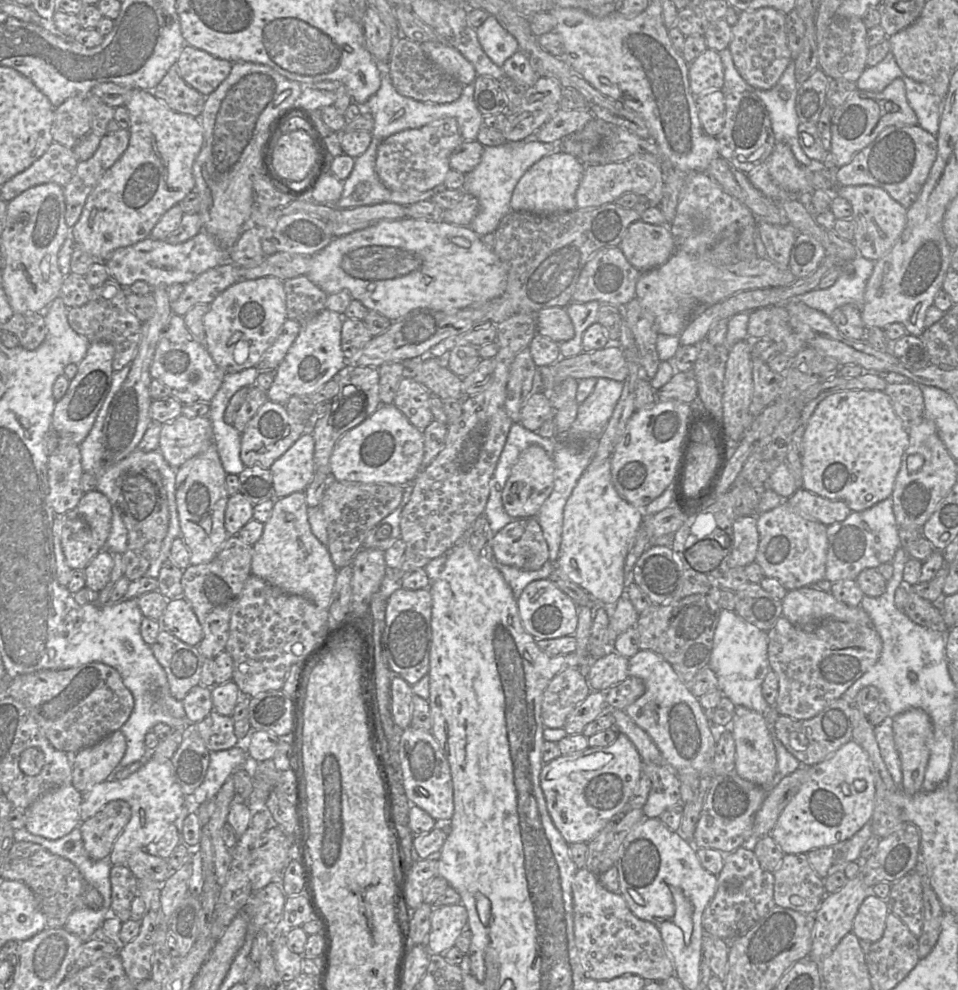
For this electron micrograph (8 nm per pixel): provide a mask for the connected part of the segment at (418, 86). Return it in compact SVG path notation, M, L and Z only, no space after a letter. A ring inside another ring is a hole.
M393 34L393 47L388 60L388 72L396 91L406 97L434 103L450 103L457 100L463 85L445 74L424 53L419 43Z

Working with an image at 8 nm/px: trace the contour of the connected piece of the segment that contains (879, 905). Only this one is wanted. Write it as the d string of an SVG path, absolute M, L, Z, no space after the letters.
M869 894L858 909L852 932L861 940L878 941L884 934L889 913L890 909L886 900Z

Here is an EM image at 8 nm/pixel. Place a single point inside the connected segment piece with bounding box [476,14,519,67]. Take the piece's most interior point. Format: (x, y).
(498, 44)

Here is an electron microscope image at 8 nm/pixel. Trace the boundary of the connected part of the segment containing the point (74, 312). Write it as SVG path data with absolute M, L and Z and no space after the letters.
M112 278L92 289L90 299L82 306L68 308L68 322L71 328L90 342L104 341L115 348L112 361L114 371L131 364L141 336L142 322L129 310L126 303L126 289Z

